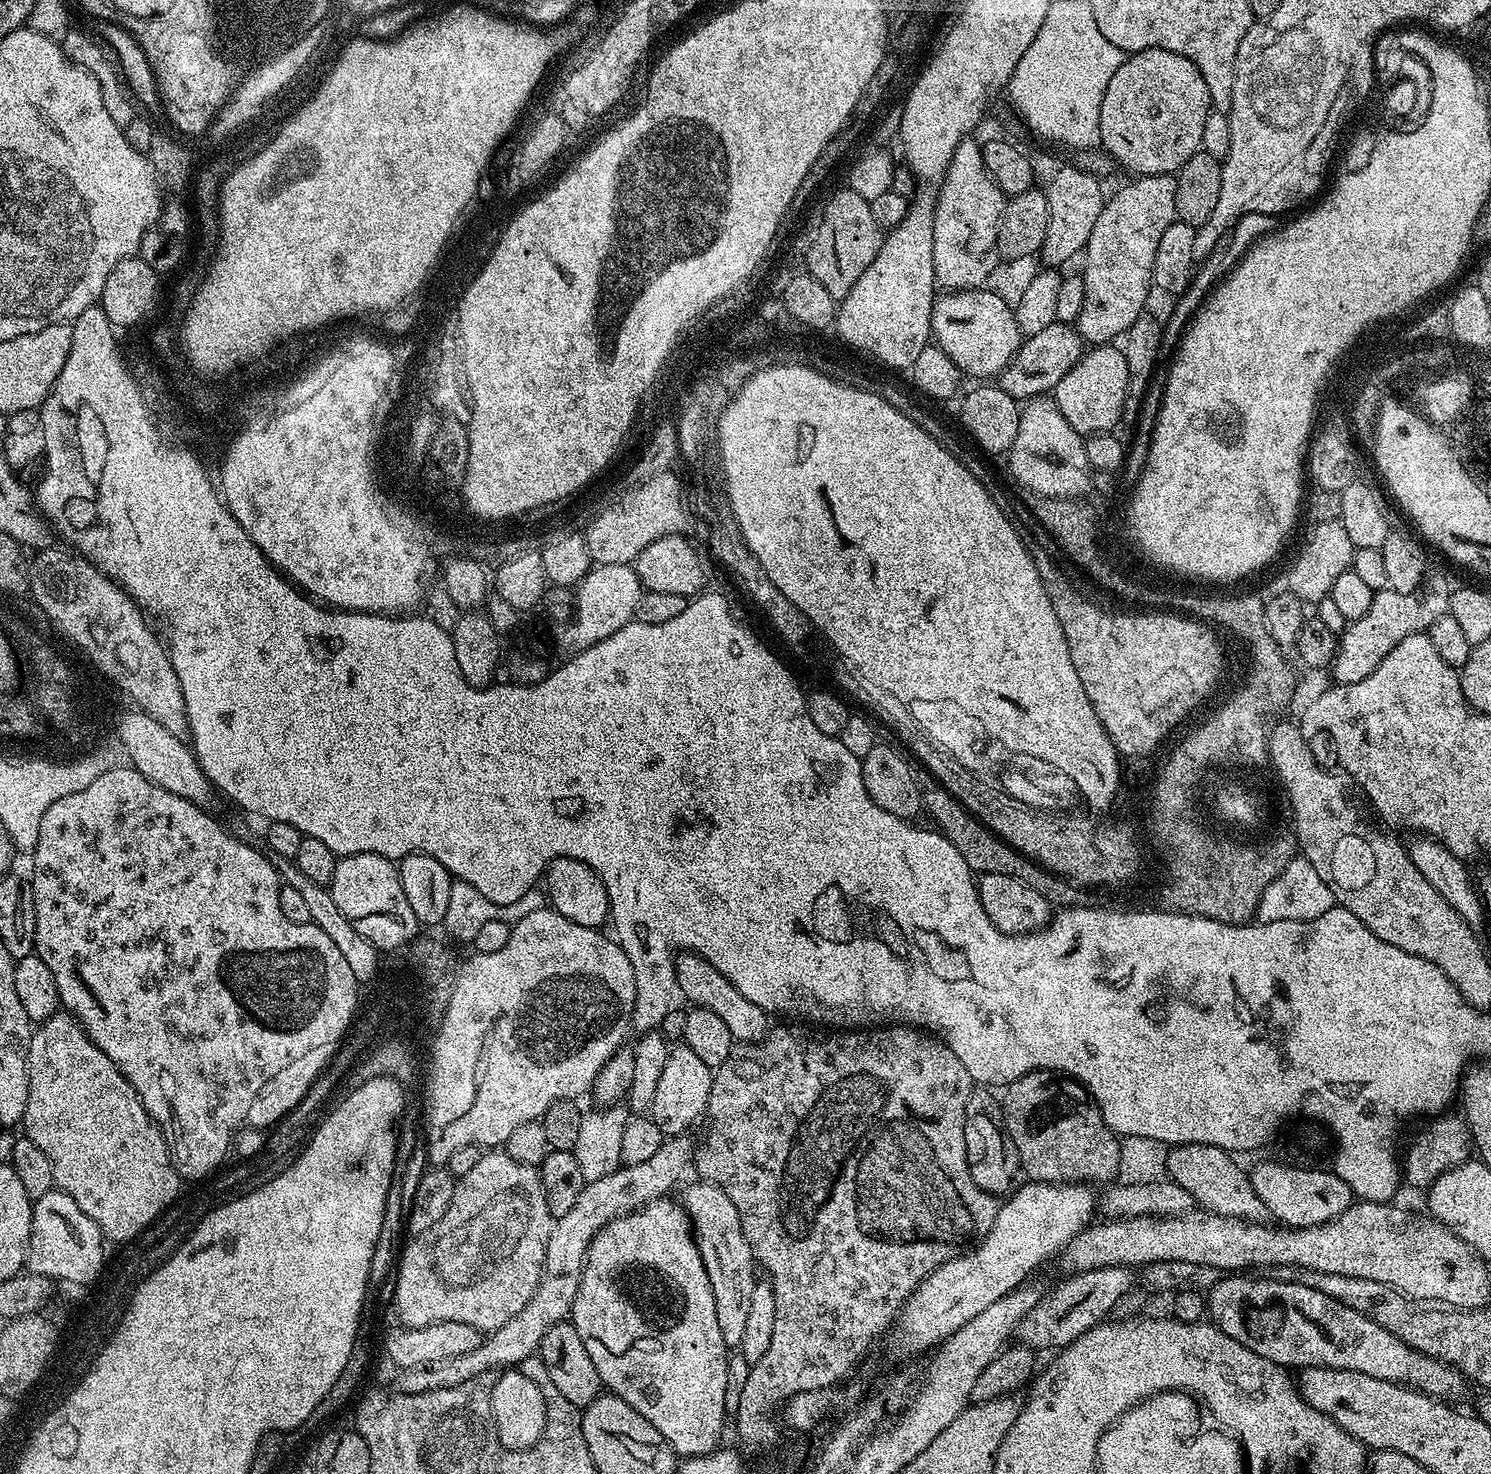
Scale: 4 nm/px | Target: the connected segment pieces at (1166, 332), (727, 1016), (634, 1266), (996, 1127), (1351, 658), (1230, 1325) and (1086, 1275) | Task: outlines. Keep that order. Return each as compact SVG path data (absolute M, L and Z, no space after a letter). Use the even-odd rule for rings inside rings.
M1249 210L1243 212L1238 218L1238 222L1234 222L1234 226L1226 234L1222 234L1222 238L1218 238L1218 243L1214 245L1214 250L1210 250L1210 254L1205 260L1199 261L1198 267L1195 269L1192 277L1192 285L1190 285L1183 294L1175 297L1172 313L1168 316L1168 321L1163 321L1163 332L1161 334L1160 351L1164 354L1175 353L1180 340L1184 336L1184 332L1188 325L1192 323L1193 316L1198 311L1198 305L1211 293L1212 289L1220 283L1224 277L1230 275L1236 268L1236 264L1247 252L1249 252L1255 244L1263 236L1270 235L1276 231L1278 221L1268 212L1256 212L1257 210Z
M682 952L676 956L675 966L676 988L690 1001L693 1007L713 1010L718 1018L729 1027L733 1041L737 1043L756 1043L763 1040L770 1031L769 1013L754 1005L748 998L743 997L724 974L719 974L712 963L696 953Z
M672 1198L650 1200L643 1208L636 1212L630 1212L627 1216L616 1216L604 1227L596 1237L592 1239L592 1245L588 1248L588 1257L584 1260L584 1269L580 1275L578 1294L574 1298L570 1322L578 1330L582 1337L582 1343L586 1345L586 1351L594 1362L594 1370L598 1370L600 1383L613 1396L621 1396L627 1404L634 1406L662 1438L671 1446L677 1457L707 1456L708 1453L717 1451L721 1447L720 1435L724 1432L726 1421L725 1387L726 1368L730 1349L722 1338L722 1330L718 1326L718 1312L714 1306L714 1292L710 1290L710 1278L706 1274L706 1266L702 1266L702 1258L698 1254L696 1238L692 1235L692 1229L688 1223L688 1216L679 1203Z
M973 1090L964 1111L964 1137L966 1138L966 1162L970 1166L970 1178L994 1198L1004 1198L1017 1187L1022 1176L1018 1150L1004 1125L1004 1109L1001 1101L988 1090Z
M1425 575L1418 590L1410 590L1410 594L1398 594L1398 590L1387 587L1374 591L1374 602L1370 602L1370 610L1362 618L1351 621L1343 632L1339 633L1335 656L1330 665L1332 680L1338 684L1362 682L1362 678L1374 674L1378 670L1378 662L1402 642L1402 638L1410 638L1410 634L1427 633L1438 618L1448 615L1448 603L1452 597L1453 585L1448 584L1444 576Z
M1224 1274L1207 1293L1207 1315L1211 1323L1242 1342L1246 1350L1289 1370L1337 1368L1370 1374L1425 1392L1445 1402L1456 1402L1464 1392L1466 1377L1446 1362L1430 1358L1382 1330L1378 1322L1342 1306L1334 1298L1296 1280L1255 1280L1252 1274Z
M1123 1265L1106 1266L1089 1272L1078 1272L1069 1275L1068 1280L1061 1282L1057 1288L1052 1288L1041 1295L1038 1306L1022 1318L1022 1322L1016 1327L1015 1339L1033 1350L1040 1348L1052 1348L1059 1350L1070 1346L1086 1330L1090 1330L1096 1324L1105 1323L1113 1315L1116 1303L1127 1294L1134 1284L1134 1272Z

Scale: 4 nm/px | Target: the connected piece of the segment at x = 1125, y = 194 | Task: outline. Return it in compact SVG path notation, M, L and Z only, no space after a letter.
M1170 175L1132 178L1125 188L1105 199L1102 214L1098 214L1098 222L1094 222L1088 246L1082 253L1086 299L1074 327L1085 345L1111 345L1146 312L1148 291L1154 288L1154 253L1166 226L1177 223L1175 197L1176 177Z

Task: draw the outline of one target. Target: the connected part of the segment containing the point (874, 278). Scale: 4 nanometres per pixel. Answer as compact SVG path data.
M921 187L919 191L911 197L908 205L908 213L906 218L902 218L902 222L898 222L898 226L894 226L885 235L882 246L878 250L878 254L874 258L874 262L870 262L870 266L866 266L862 278L858 278L858 282L854 282L854 286L850 290L850 294L846 294L839 301L838 311L836 313L835 331L840 331L840 336L849 344L849 349L857 348L860 352L869 352L876 360L881 360L884 364L889 364L892 368L911 369L914 362L918 362L918 354L922 354L924 348L929 347L930 337L932 334L932 304L938 295L938 285L936 283L936 275L934 274L934 210L936 209L937 189Z

